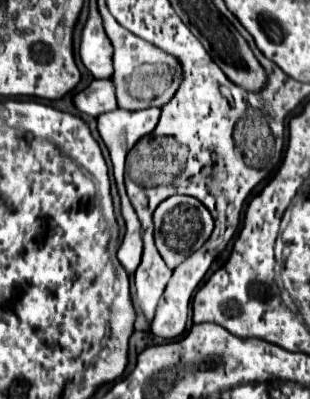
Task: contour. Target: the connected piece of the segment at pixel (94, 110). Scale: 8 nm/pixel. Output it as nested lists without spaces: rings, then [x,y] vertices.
[[[94,79],[84,91],[74,97],[74,105],[92,117],[118,109],[112,79]]]

